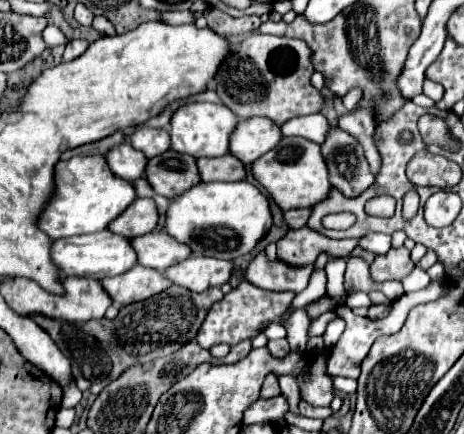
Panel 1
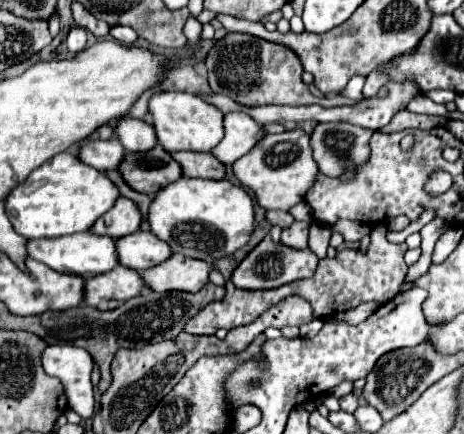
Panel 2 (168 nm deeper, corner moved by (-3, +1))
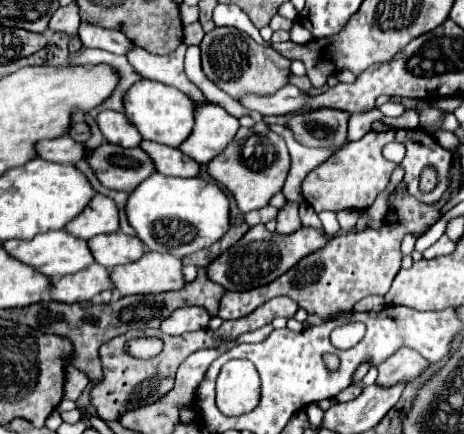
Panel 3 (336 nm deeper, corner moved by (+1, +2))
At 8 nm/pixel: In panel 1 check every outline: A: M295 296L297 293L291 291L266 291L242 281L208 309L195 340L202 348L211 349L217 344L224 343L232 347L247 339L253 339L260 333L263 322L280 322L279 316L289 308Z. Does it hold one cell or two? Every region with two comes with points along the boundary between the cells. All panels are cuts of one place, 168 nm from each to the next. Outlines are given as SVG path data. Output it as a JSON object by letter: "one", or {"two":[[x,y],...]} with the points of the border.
{"A":"one"}

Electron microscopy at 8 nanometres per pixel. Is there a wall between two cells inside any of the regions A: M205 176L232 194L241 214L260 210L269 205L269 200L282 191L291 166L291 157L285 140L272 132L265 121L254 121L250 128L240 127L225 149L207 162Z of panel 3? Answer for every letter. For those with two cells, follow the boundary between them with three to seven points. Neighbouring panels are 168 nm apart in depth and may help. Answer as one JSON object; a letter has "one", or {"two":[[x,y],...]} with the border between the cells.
{"A":"one"}

